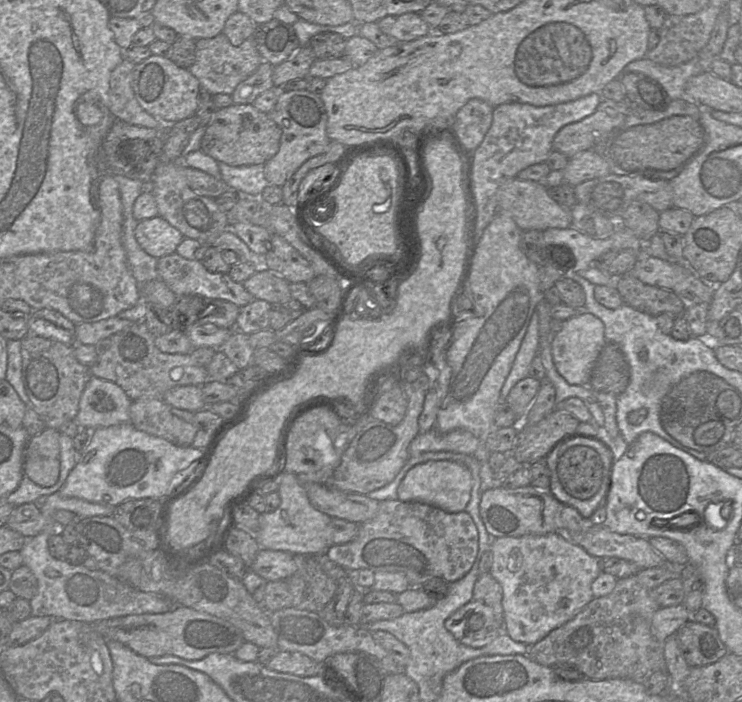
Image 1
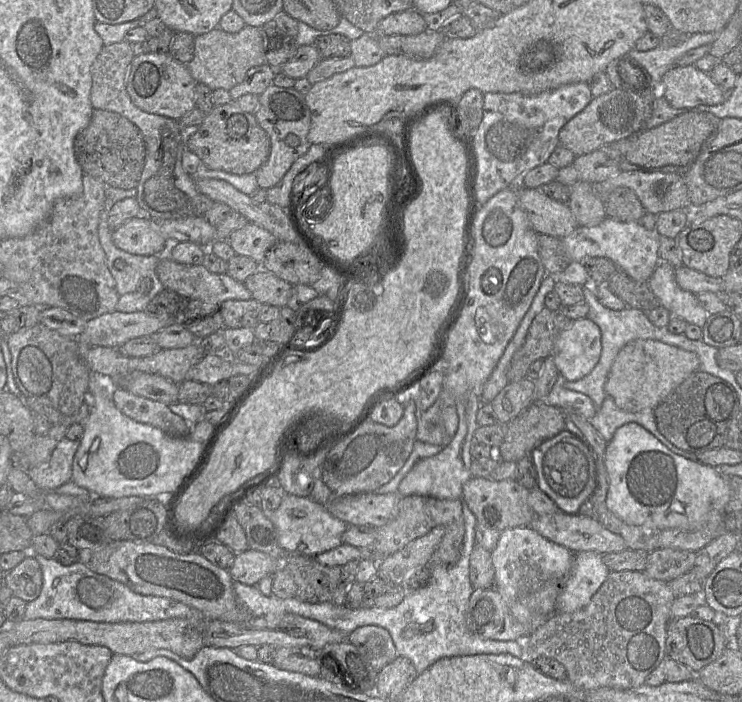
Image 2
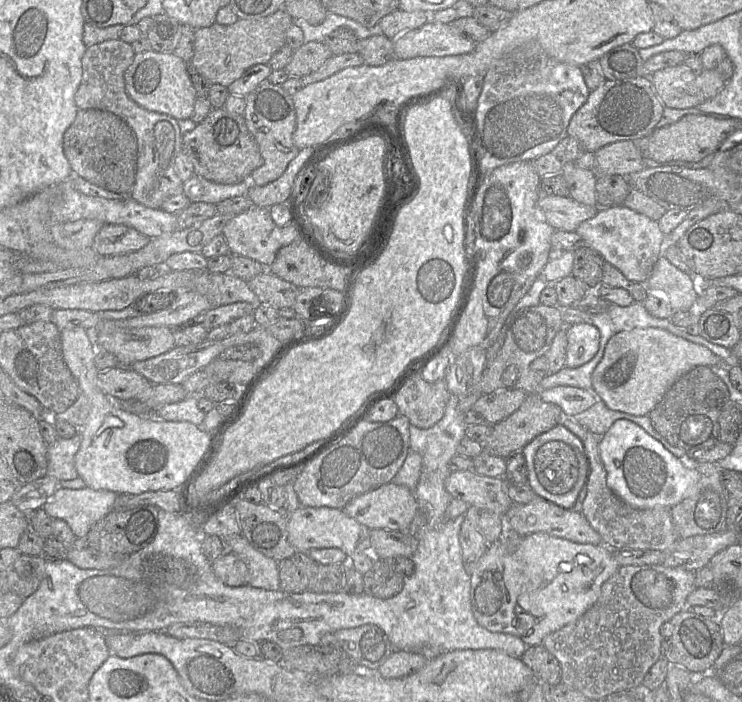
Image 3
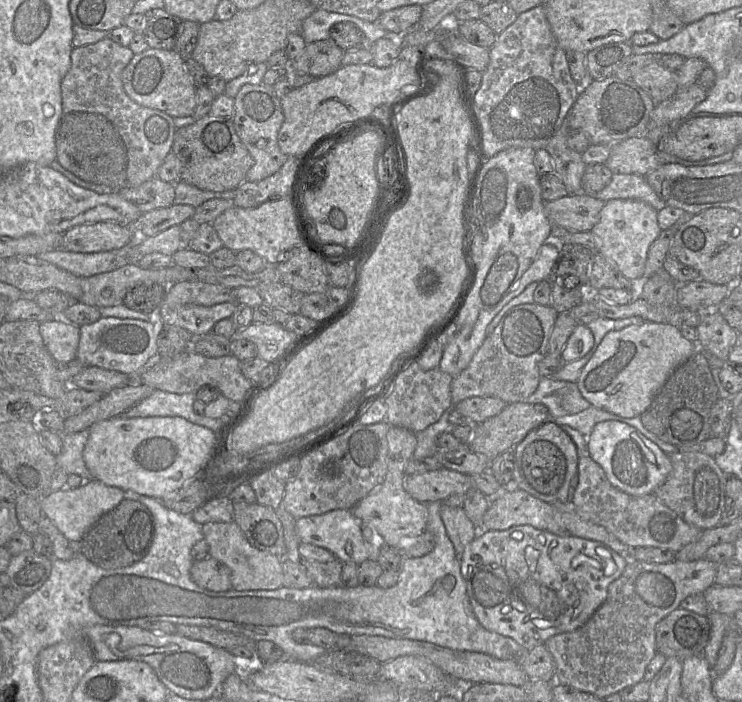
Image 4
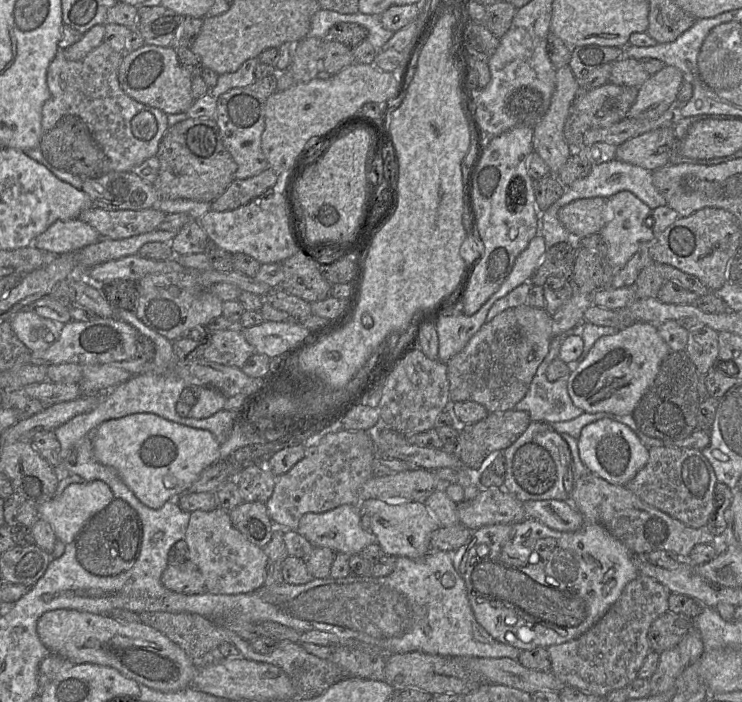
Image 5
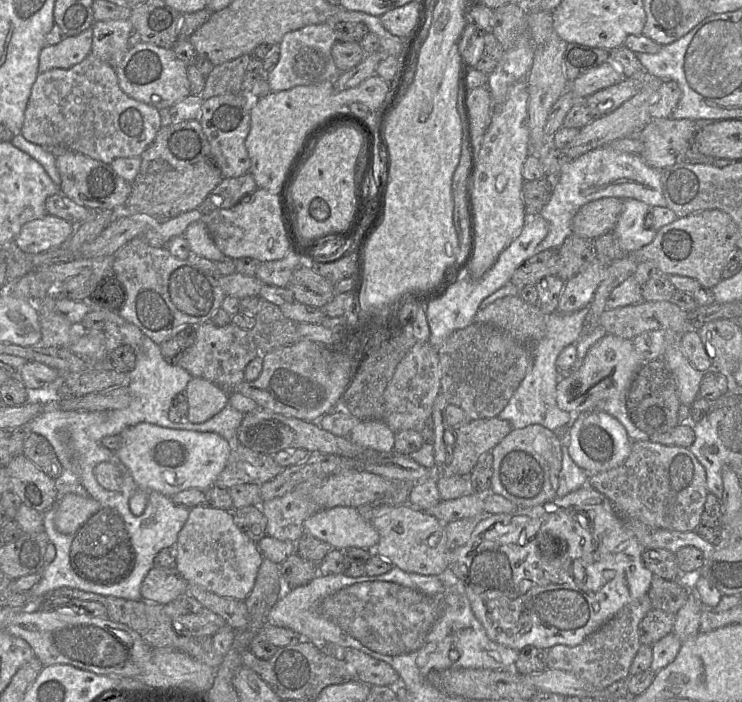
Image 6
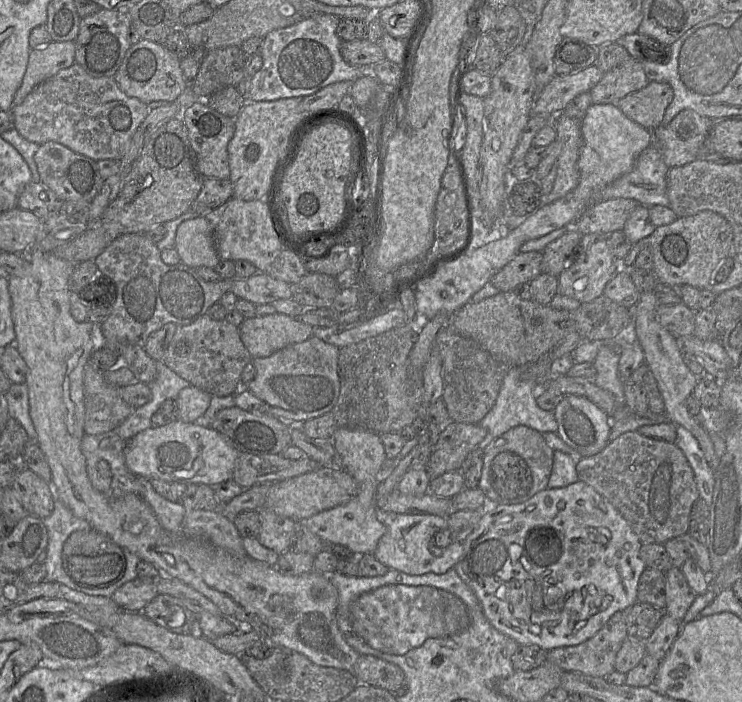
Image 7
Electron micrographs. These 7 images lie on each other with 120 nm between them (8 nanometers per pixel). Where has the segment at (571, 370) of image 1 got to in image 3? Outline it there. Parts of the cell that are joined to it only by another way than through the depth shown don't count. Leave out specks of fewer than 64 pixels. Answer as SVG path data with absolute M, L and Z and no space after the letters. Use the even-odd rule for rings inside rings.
M589 322L568 326L565 366L577 368L590 361L600 345L600 331Z

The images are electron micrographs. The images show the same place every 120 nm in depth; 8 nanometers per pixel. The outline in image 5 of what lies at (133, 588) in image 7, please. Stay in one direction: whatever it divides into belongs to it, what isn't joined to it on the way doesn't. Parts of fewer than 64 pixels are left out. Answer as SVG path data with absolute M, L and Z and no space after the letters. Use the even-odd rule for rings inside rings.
M189 560L179 565L168 565L161 576L161 582L167 589L181 594L206 593L201 571Z

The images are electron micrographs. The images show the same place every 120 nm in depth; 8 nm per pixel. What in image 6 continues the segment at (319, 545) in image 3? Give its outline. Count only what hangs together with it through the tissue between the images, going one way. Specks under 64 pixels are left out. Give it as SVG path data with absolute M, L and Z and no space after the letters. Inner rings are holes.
M354 507L322 509L306 519L303 527L304 533L340 551L352 547L374 550L379 542L377 530Z

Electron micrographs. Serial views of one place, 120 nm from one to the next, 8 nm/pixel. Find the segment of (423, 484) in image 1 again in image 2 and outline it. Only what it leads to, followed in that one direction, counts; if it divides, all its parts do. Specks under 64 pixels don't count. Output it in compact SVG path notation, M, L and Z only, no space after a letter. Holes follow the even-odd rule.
M470 393L464 418L459 420L455 435L448 445L436 455L417 462L407 473L398 487L400 497L419 495L441 500L460 500L464 483L472 476L470 465L472 457L470 449L474 443L474 432L479 427L476 421L477 412L480 407L480 399L475 393Z

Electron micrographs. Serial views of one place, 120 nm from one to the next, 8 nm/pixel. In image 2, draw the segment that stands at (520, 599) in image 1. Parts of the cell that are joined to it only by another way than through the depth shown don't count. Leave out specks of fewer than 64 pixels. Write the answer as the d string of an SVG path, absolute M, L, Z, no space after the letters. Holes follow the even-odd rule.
M529 526L500 532L498 543L491 551L494 586L518 622L535 631L556 613L557 598L571 571L574 556L572 551L549 541Z

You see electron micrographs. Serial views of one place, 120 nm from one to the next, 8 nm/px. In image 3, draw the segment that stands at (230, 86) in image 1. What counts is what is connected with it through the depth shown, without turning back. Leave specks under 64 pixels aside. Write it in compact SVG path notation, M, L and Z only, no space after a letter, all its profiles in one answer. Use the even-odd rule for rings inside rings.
M284 8L258 19L238 19L230 25L214 23L194 33L194 53L189 64L211 84L228 87L246 70L257 64L268 64L270 58L286 43L286 30L294 19Z

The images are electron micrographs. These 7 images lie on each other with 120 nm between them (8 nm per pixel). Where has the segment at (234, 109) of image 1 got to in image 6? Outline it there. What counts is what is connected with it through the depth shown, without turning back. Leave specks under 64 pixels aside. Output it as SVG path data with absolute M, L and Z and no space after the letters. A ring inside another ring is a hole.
M197 120L162 125L155 139L140 157L141 166L131 183L131 193L126 206L117 216L138 212L152 217L176 217L183 212L197 209L224 179Z

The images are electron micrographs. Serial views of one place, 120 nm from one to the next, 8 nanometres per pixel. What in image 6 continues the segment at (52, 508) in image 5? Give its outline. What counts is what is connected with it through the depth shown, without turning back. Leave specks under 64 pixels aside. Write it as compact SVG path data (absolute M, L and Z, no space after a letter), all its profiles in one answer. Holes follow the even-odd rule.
M69 493L59 504L54 518L55 527L62 534L75 535L100 509L100 503L89 495Z

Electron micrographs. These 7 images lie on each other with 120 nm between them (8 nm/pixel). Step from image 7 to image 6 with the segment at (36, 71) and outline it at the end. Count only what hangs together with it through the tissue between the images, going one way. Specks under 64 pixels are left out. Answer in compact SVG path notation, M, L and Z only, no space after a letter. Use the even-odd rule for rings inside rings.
M89 27L75 36L63 38L57 44L45 45L39 53L39 73L53 68L67 69L85 59L91 53L92 33Z

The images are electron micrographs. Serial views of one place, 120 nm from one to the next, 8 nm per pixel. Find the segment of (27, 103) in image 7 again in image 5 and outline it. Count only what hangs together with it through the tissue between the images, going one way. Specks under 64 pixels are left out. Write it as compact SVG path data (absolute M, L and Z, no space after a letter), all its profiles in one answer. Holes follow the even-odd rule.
M102 42L83 59L69 61L58 49L47 68L50 97L42 107L41 127L44 133L64 116L78 116L86 123L93 139L108 158L111 170L131 172L135 166L156 156L169 125L167 114L163 111L135 101L122 90L118 68L123 54L126 53L117 52Z

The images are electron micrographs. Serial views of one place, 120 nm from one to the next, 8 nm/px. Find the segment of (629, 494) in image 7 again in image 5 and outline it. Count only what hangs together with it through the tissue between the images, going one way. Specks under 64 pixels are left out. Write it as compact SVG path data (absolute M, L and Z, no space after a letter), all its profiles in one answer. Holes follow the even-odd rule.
M651 447L646 465L625 487L643 502L693 528L706 526L718 483L713 466L703 453L686 447Z

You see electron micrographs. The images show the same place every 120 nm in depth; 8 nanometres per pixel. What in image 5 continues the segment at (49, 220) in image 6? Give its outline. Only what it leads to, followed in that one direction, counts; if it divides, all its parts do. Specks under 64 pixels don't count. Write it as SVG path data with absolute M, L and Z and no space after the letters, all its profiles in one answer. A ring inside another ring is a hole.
M76 218L58 220L36 237L33 246L49 254L75 253L96 243L100 234L86 222Z

